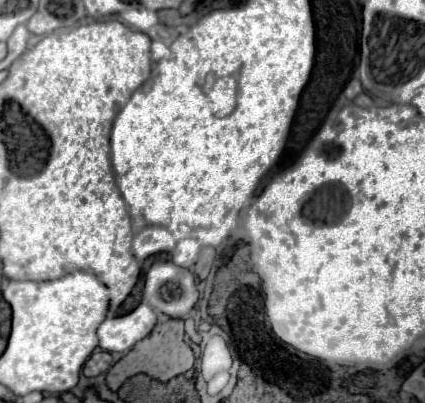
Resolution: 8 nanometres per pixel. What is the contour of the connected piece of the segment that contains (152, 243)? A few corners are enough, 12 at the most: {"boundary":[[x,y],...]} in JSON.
{"boundary":[[157,225],[133,239],[133,255],[145,261],[175,247],[173,235]]}

